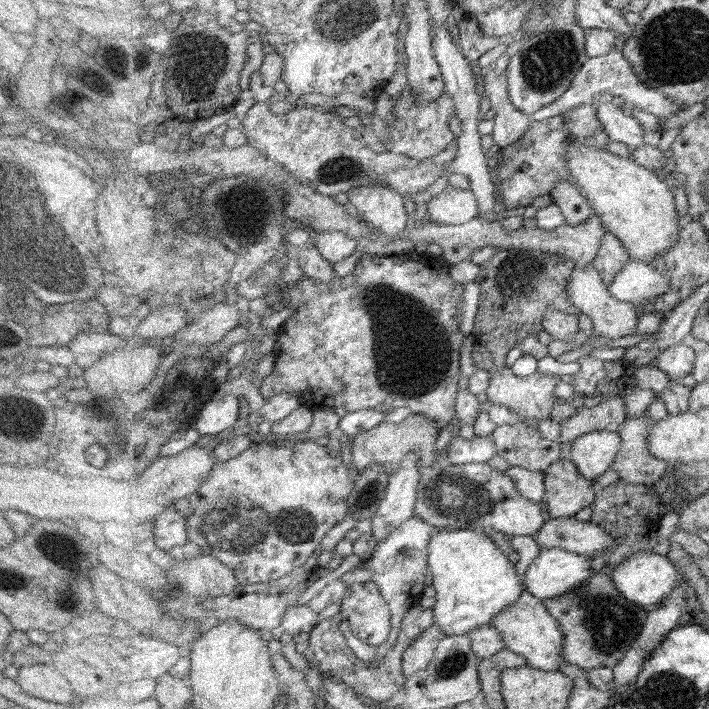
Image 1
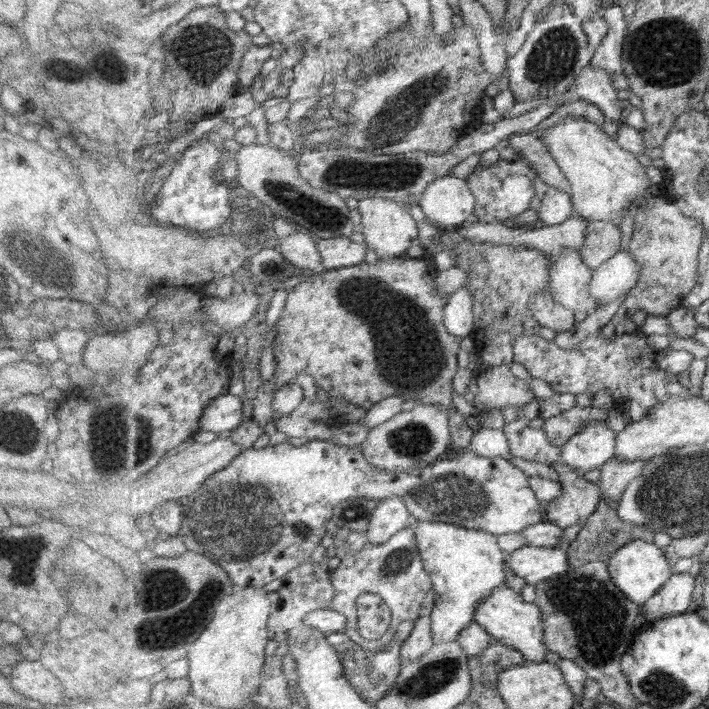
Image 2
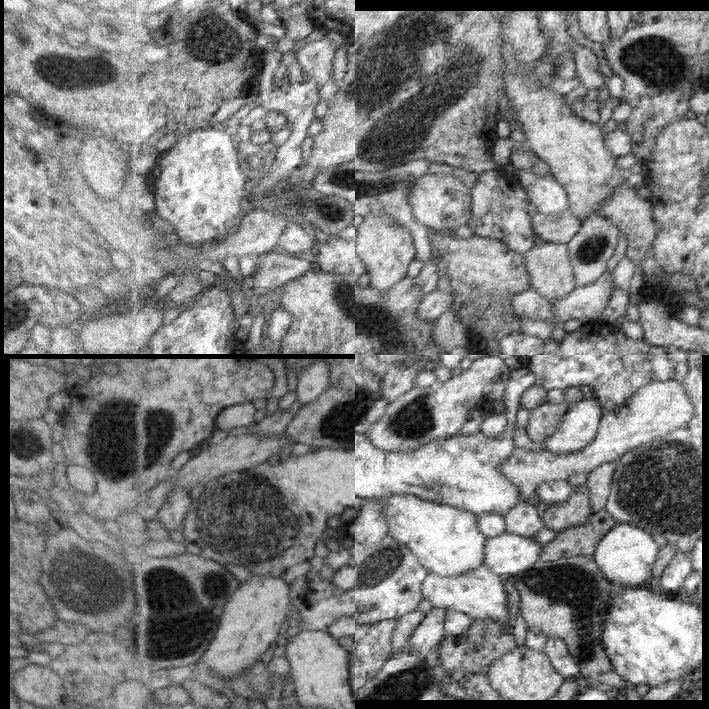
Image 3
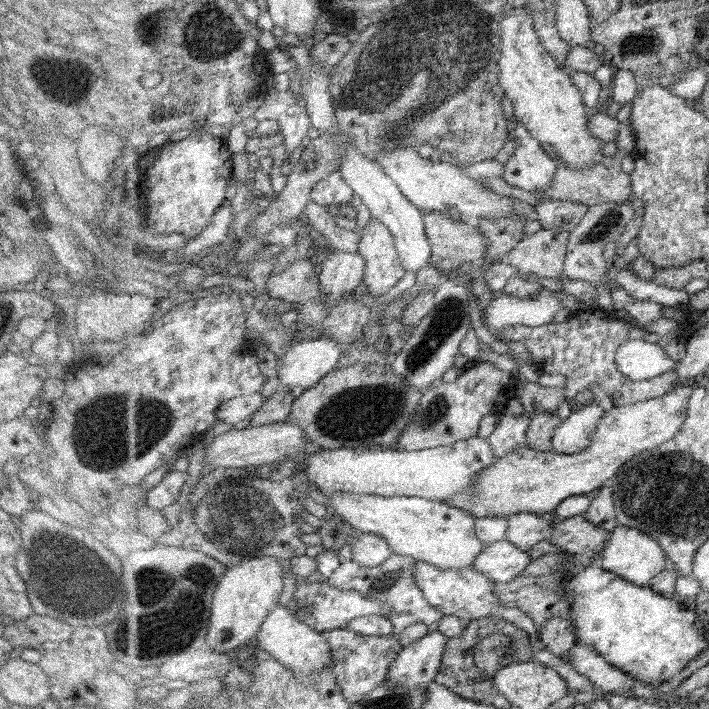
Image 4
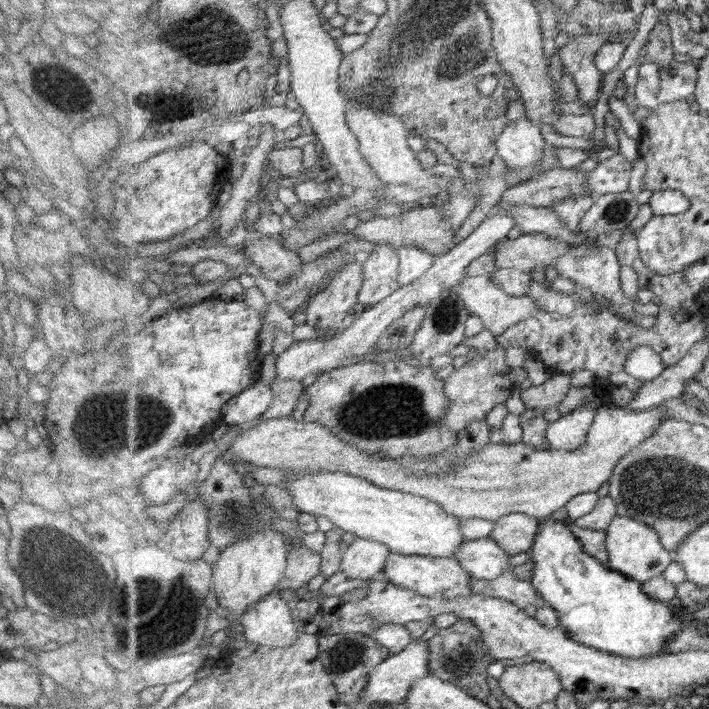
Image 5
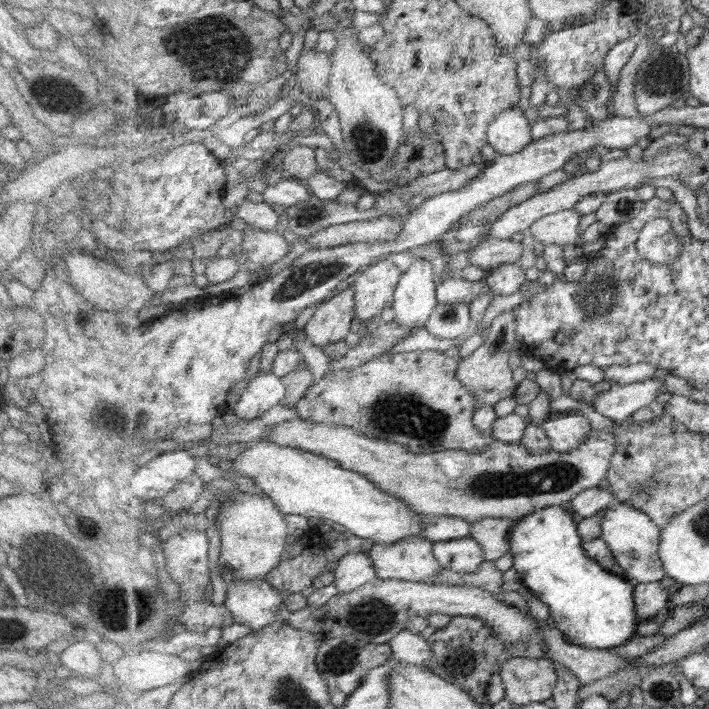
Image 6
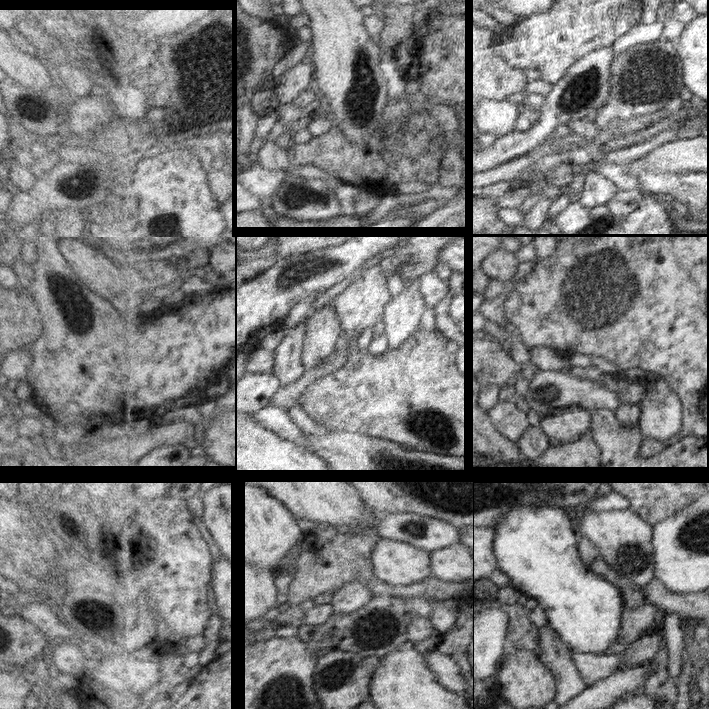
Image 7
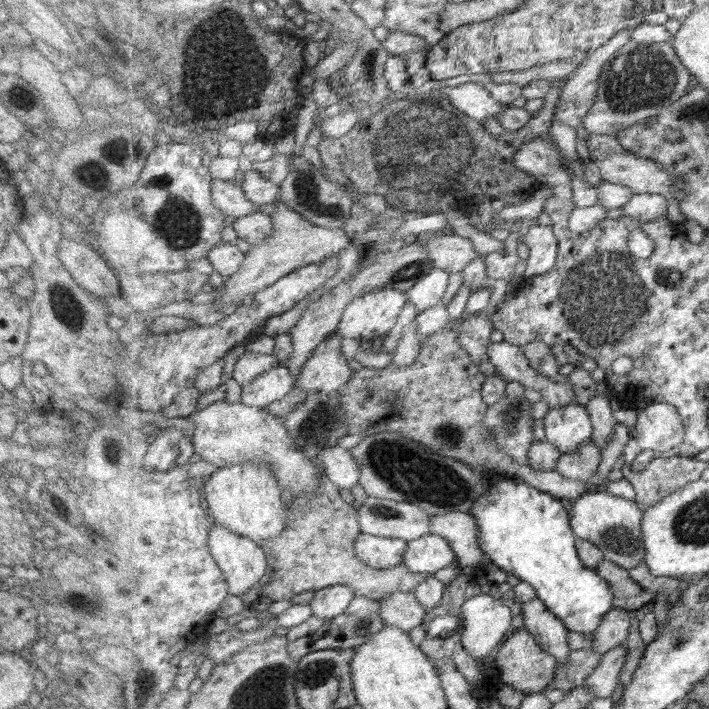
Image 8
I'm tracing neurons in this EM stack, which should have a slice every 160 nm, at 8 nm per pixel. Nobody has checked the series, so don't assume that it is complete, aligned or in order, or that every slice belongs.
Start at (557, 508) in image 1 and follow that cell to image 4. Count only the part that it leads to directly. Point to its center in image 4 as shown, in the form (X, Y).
(577, 536)

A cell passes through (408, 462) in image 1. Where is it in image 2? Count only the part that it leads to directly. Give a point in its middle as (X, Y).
(393, 514)

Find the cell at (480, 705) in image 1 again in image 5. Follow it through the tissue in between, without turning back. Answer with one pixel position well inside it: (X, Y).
(459, 655)

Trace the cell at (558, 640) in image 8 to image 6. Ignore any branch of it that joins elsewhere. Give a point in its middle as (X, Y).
(567, 696)

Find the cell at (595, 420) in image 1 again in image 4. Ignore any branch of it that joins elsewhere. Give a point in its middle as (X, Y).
(543, 425)

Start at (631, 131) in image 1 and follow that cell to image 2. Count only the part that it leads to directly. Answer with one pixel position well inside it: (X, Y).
(595, 86)

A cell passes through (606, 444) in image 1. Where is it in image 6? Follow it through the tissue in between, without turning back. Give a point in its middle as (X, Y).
(568, 434)

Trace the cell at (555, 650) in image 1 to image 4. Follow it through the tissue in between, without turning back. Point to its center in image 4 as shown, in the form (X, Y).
(466, 593)

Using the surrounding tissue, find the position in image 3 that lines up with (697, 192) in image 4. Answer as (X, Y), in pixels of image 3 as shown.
(697, 202)

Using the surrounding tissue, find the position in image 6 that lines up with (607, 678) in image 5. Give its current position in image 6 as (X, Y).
(607, 678)

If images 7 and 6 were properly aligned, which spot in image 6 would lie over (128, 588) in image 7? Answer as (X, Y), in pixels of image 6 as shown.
(133, 579)

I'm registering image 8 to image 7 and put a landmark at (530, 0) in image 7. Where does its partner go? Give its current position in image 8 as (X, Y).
(533, 2)

